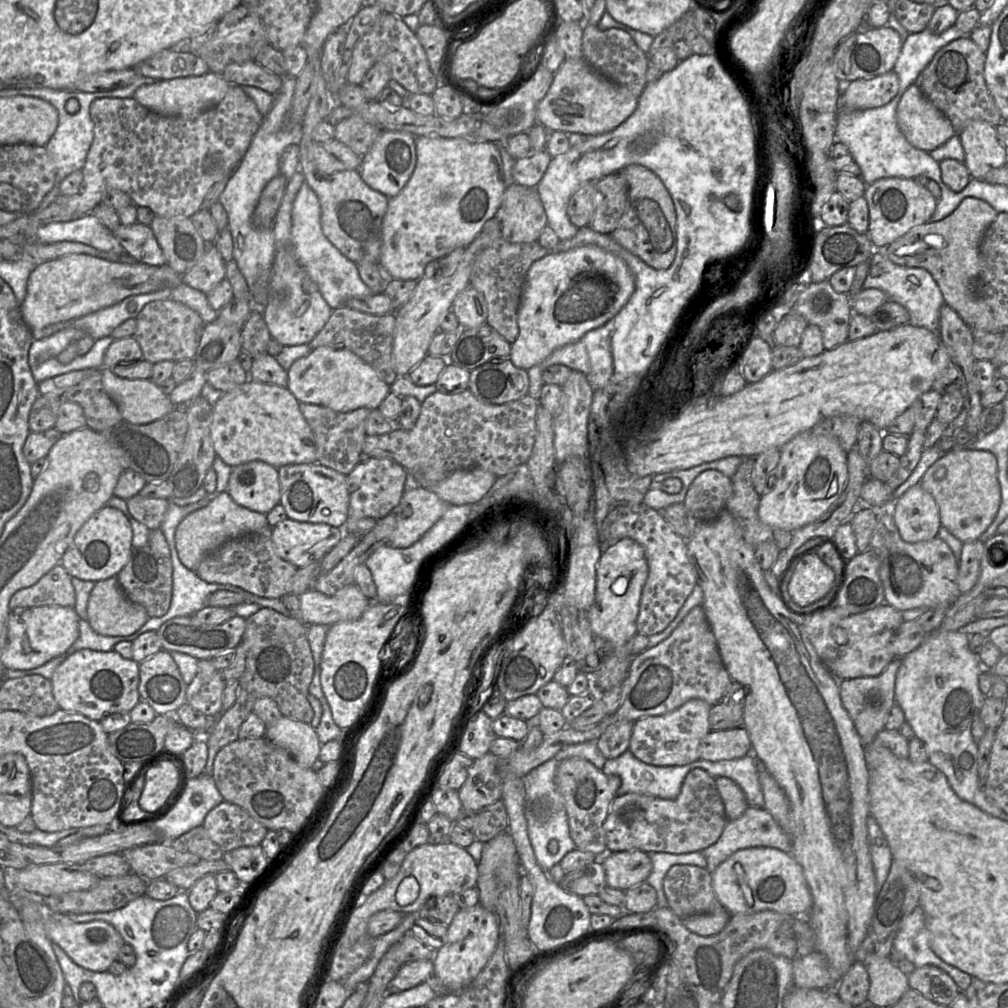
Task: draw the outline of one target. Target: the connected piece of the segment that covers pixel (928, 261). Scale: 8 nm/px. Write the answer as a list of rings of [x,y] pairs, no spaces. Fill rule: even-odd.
[[[967,197],[946,218],[914,227],[886,246],[885,254],[891,262],[899,266],[927,270],[940,288],[944,302],[964,322],[972,325],[981,310],[981,300],[974,292],[980,273],[980,243],[997,215],[987,202]]]

